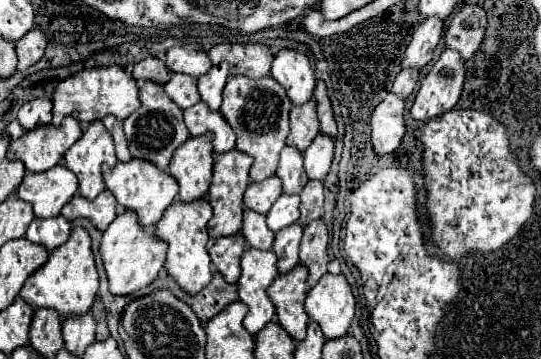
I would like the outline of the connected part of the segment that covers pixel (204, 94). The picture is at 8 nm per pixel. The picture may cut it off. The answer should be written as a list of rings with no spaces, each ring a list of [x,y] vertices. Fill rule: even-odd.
[[[227,63],[213,65],[203,77],[197,79],[199,95],[201,95],[201,99],[211,109],[219,109],[219,105],[221,105],[221,93],[223,93],[223,87],[225,87],[227,79],[229,79],[229,67],[227,67]]]

